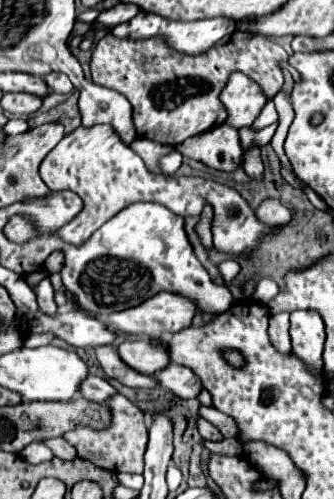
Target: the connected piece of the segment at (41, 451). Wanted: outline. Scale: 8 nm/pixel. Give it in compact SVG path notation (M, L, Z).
M33 442L33 444L29 444L29 448L25 448L25 452L21 452L21 456L27 462L31 462L31 464L41 464L41 462L51 460L53 458L53 452L45 444Z

